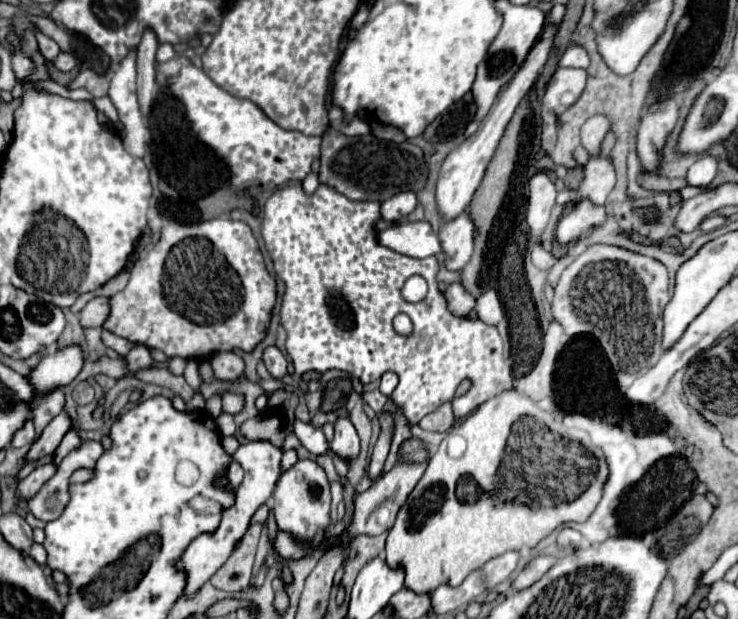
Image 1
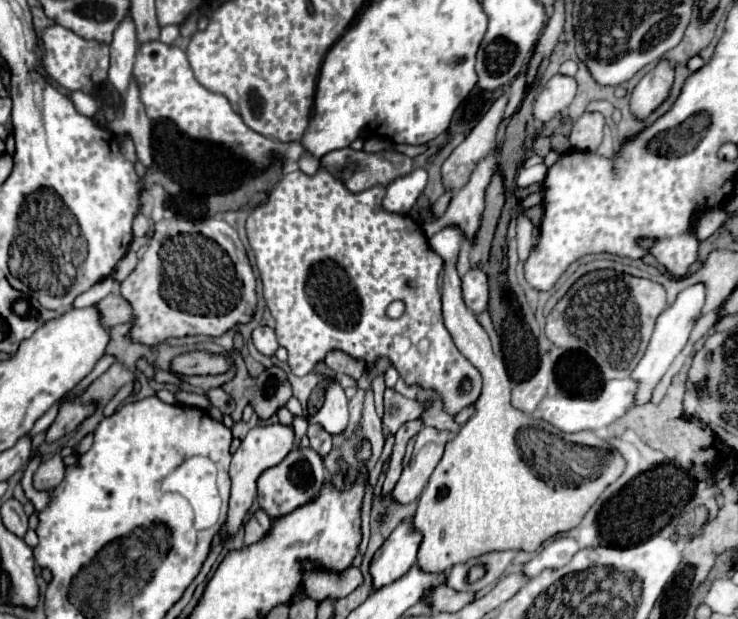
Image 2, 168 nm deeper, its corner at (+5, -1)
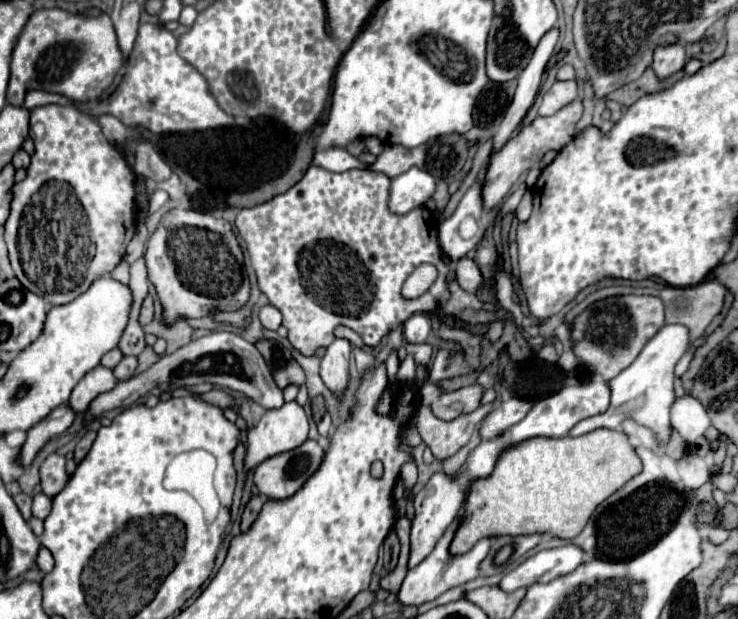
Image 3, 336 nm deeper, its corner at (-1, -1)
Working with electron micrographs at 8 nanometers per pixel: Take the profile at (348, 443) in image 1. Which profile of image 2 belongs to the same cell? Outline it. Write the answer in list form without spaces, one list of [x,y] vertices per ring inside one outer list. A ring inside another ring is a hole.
[[[332,379],[326,385],[324,405],[310,421],[320,423],[330,435],[344,431],[344,427],[348,423],[348,397],[336,379]]]

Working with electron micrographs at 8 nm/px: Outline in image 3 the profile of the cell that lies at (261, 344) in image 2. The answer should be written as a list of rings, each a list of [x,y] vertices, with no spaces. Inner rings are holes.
[[[266,305],[266,307],[260,309],[260,323],[262,323],[262,327],[266,327],[270,331],[278,331],[278,327],[282,323],[282,315],[276,307]]]

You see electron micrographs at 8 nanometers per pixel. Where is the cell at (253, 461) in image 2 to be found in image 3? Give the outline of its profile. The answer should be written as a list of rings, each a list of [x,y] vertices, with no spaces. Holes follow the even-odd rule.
[[[292,401],[284,403],[280,409],[270,409],[256,427],[248,431],[248,441],[246,441],[246,459],[244,459],[244,471],[252,471],[260,461],[266,461],[268,457],[274,457],[276,453],[284,453],[288,449],[300,447],[308,437],[308,419],[304,415],[304,409]]]

